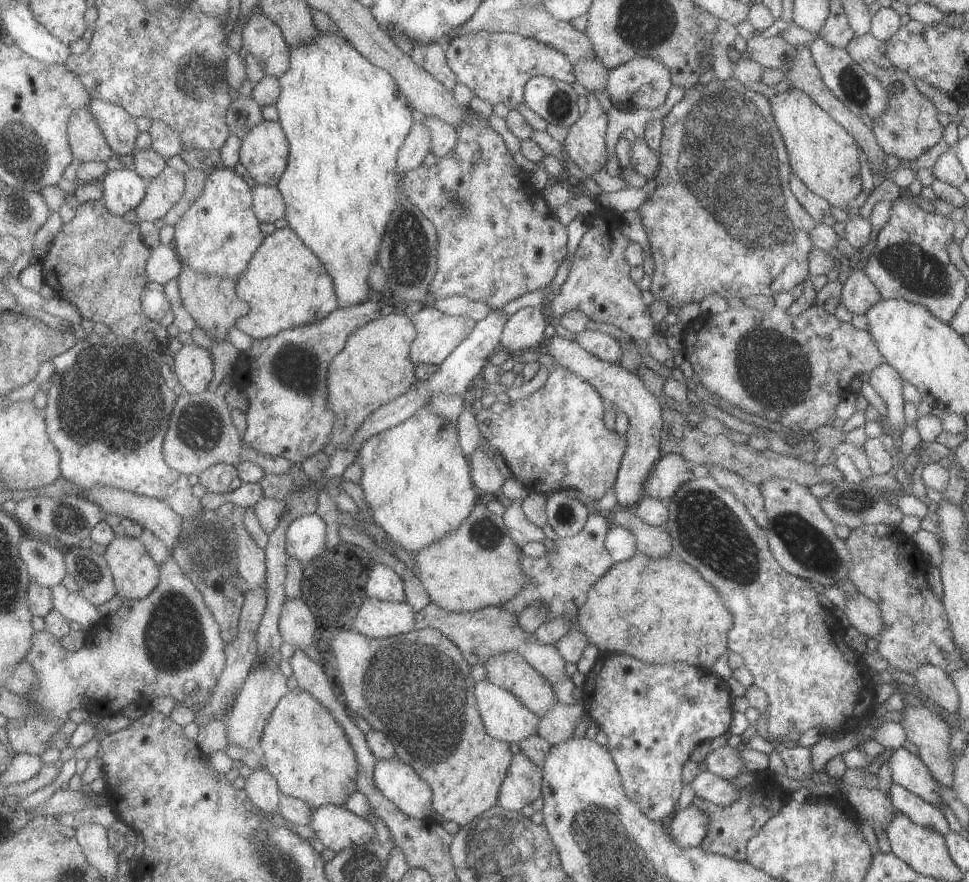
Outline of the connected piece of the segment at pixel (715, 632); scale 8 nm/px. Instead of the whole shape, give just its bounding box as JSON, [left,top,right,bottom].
[579,551,734,669]

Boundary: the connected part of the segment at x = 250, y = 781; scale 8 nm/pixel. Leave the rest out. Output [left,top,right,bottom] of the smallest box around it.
[245,762,283,814]

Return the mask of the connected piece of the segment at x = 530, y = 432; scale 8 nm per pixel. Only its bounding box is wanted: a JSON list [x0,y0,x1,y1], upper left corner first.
[478,366,628,501]

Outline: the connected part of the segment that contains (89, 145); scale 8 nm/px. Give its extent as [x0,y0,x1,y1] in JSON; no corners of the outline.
[69,106,116,163]

